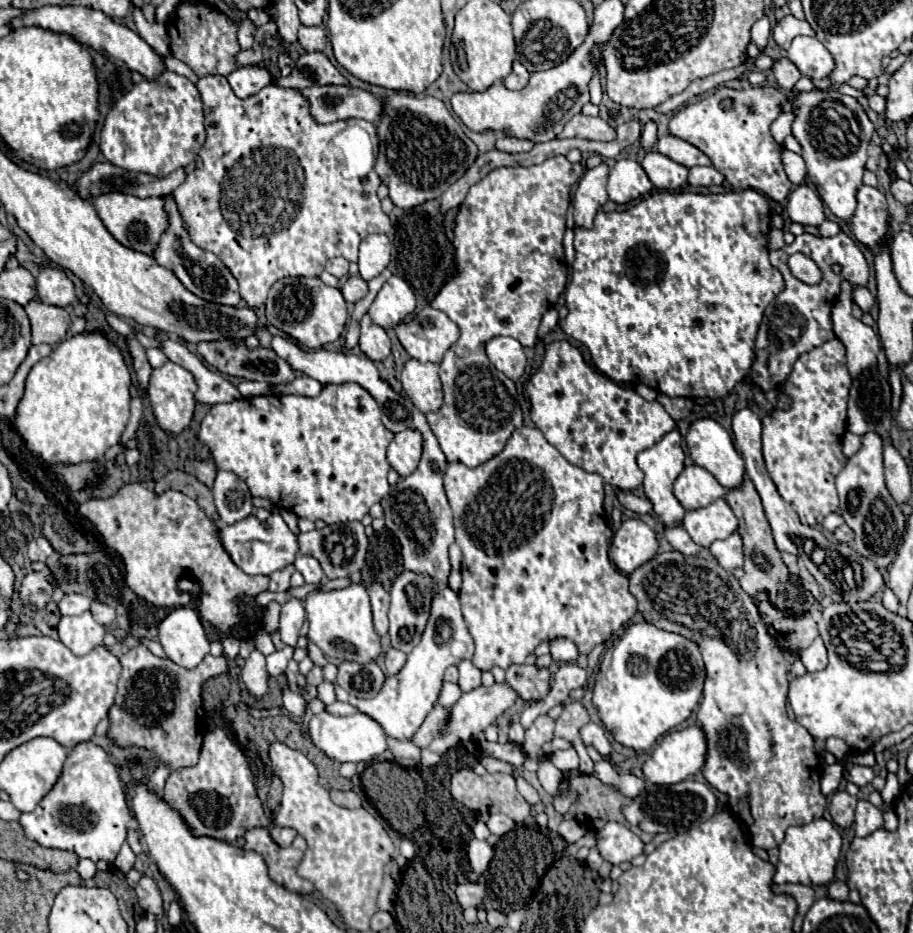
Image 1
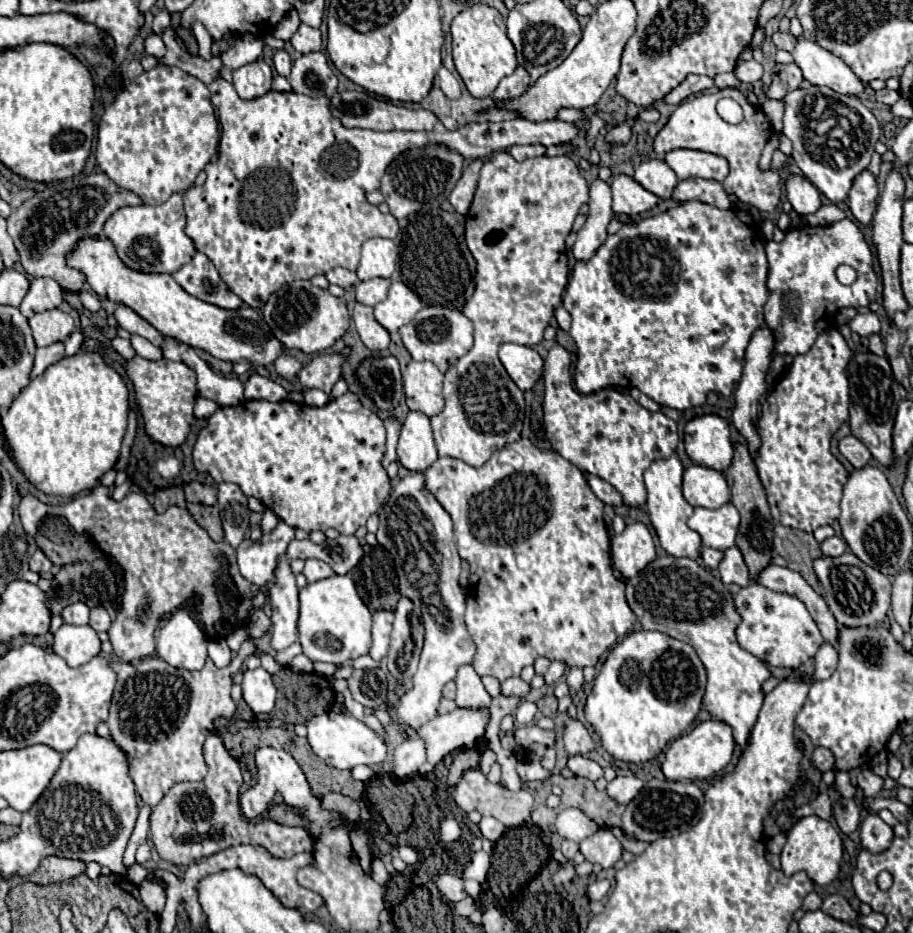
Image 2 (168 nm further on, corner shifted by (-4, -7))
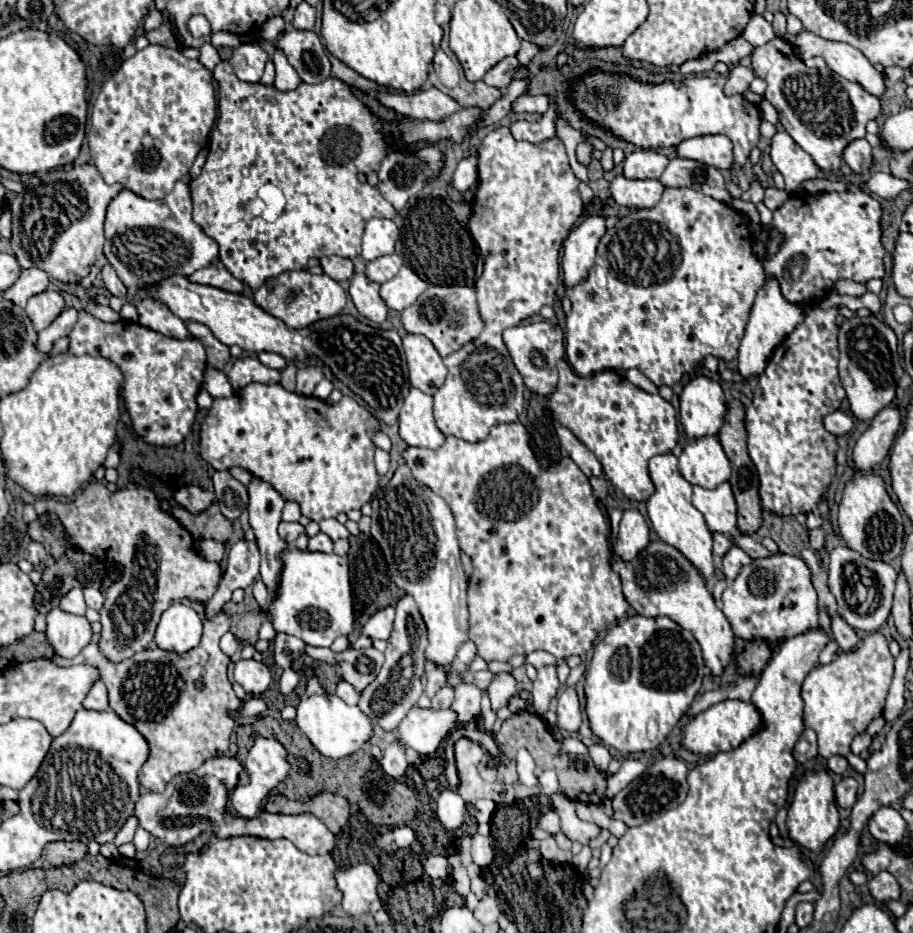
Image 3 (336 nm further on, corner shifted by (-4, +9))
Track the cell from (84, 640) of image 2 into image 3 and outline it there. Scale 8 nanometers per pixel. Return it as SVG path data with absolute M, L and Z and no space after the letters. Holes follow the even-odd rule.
M54 608L46 614L46 640L62 658L74 658L90 642L92 630L86 616L66 614Z

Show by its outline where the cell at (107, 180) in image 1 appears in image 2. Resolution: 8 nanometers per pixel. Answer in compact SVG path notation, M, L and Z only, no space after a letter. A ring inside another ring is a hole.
M96 172L86 178L68 178L46 186L14 210L8 218L8 232L14 238L20 264L28 274L34 278L54 278L64 290L80 292L84 288L84 274L66 266L66 254L80 238L100 236L102 226L112 212L122 206L136 204L142 204L140 196L120 188L114 180L104 176L104 172Z

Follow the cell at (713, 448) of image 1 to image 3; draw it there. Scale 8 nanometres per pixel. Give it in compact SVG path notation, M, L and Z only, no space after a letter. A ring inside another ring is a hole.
M694 376L680 394L680 422L690 438L716 436L726 412L722 386L708 376Z

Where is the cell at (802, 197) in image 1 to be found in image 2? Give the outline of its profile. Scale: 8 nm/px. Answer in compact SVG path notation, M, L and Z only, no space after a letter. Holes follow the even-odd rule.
M788 176L786 180L786 198L792 204L794 212L800 216L816 214L822 206L820 192L804 176Z

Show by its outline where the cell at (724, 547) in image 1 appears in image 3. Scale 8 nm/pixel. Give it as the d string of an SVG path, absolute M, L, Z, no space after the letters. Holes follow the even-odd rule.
M732 546L732 548L726 552L726 556L722 558L722 572L724 572L726 580L732 582L732 580L740 574L740 570L742 570L744 566L748 566L750 562L752 562L752 558L750 558L744 550L740 550L738 546Z

